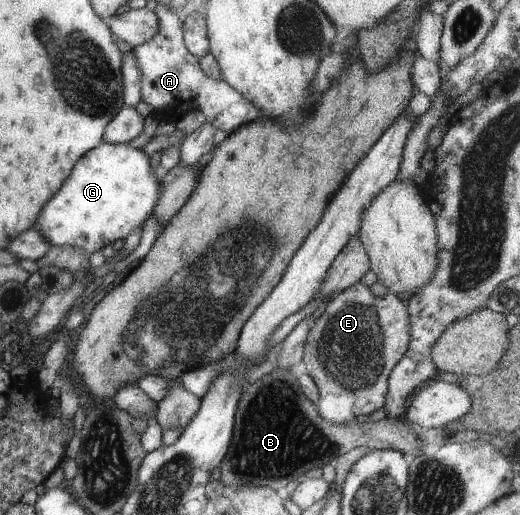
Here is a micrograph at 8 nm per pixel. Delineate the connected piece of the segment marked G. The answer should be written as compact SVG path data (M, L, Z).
M100 142L77 159L69 176L63 180L61 188L47 200L47 204L43 204L33 228L43 236L43 240L47 240L47 244L51 244L51 247L71 246L89 255L116 240L125 239L151 216L155 200L159 198L161 180L151 167L149 157L128 143Z

